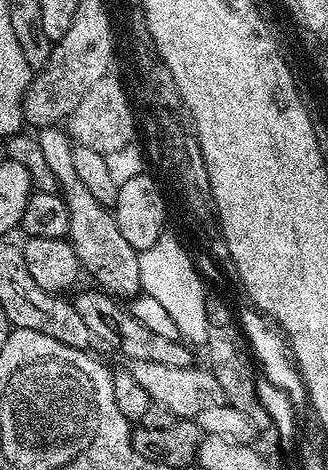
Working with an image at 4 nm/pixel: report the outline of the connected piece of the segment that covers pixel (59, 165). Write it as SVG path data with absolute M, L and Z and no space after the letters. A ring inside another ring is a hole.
M60 125L45 127L36 135L39 146L42 147L43 158L50 164L54 181L57 183L60 195L68 210L68 240L73 245L82 269L98 281L95 281L104 291L116 294L121 298L131 298L140 293L138 258L140 253L127 242L127 238L119 234L108 207L101 205L91 195L85 182L82 182L73 163L74 145L68 131Z

